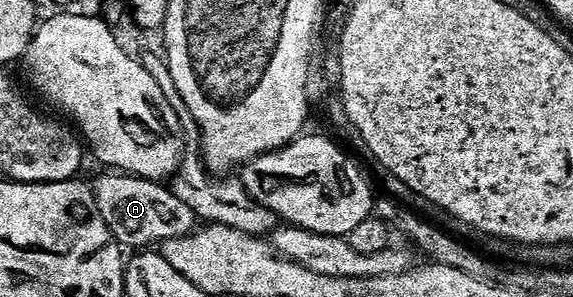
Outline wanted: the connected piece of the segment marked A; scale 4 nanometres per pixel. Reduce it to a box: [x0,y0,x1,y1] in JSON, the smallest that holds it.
[92,171,199,250]

